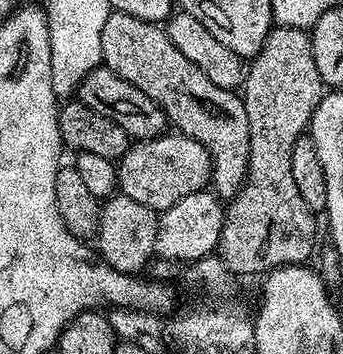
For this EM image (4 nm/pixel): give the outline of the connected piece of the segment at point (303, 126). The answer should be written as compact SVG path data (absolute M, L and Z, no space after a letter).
M276 26L266 36L266 44L260 49L255 58L251 59L244 76L244 85L242 87L242 97L244 107L246 108L246 120L250 124L250 160L248 161L248 175L244 177L244 186L239 190L235 198L227 203L226 213L224 216L224 227L220 237L218 247L218 257L228 265L228 269L233 275L240 274L260 274L263 275L269 270L277 270L279 266L295 266L304 264L313 257L314 248L312 245L316 242L316 218L317 215L302 200L302 195L298 193L298 188L294 184L294 172L290 169L290 152L294 148L294 140L305 137L306 131L312 125L312 113L318 108L321 98L326 93L326 87L322 76L318 76L318 64L314 64L314 52L312 51L312 39L309 31L299 30L298 28L286 28L285 26Z

